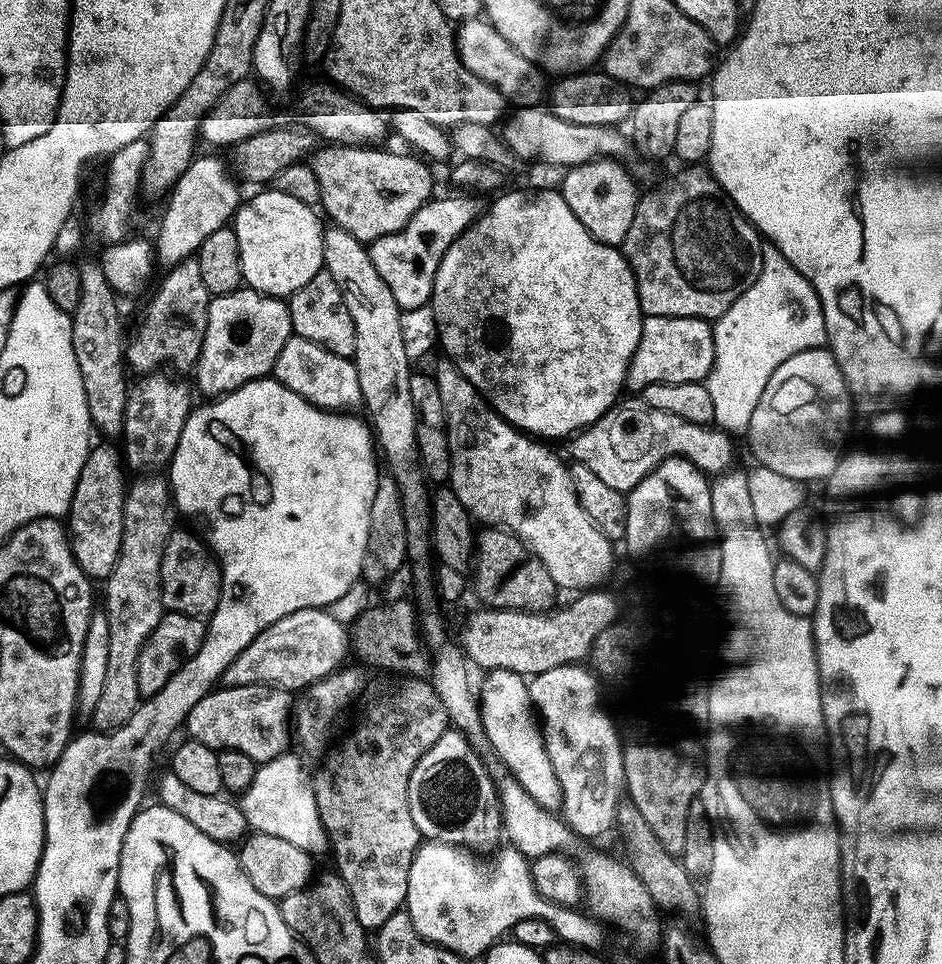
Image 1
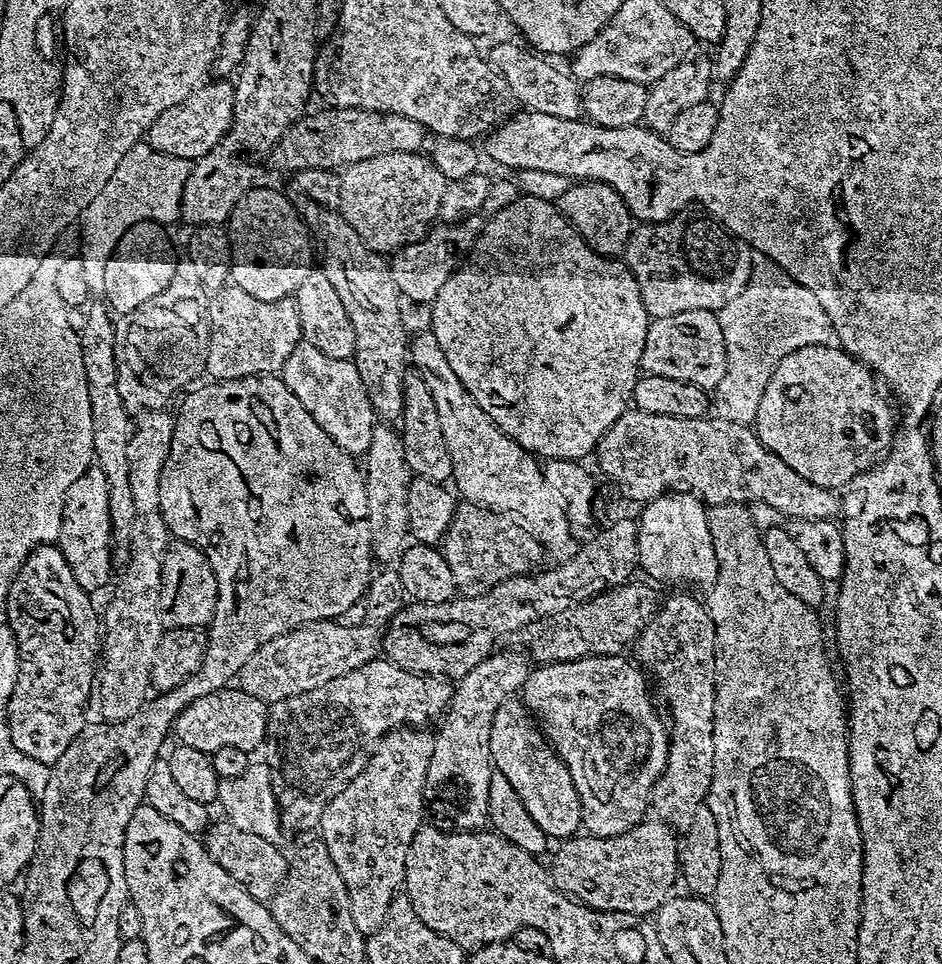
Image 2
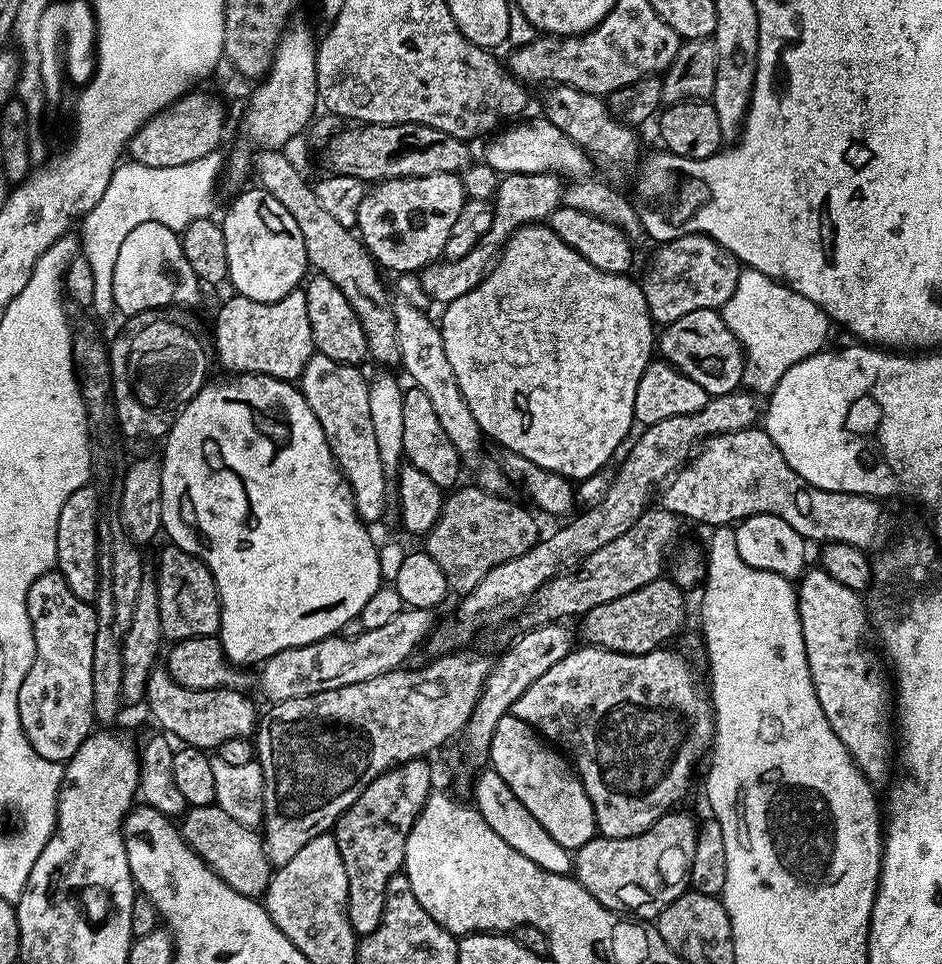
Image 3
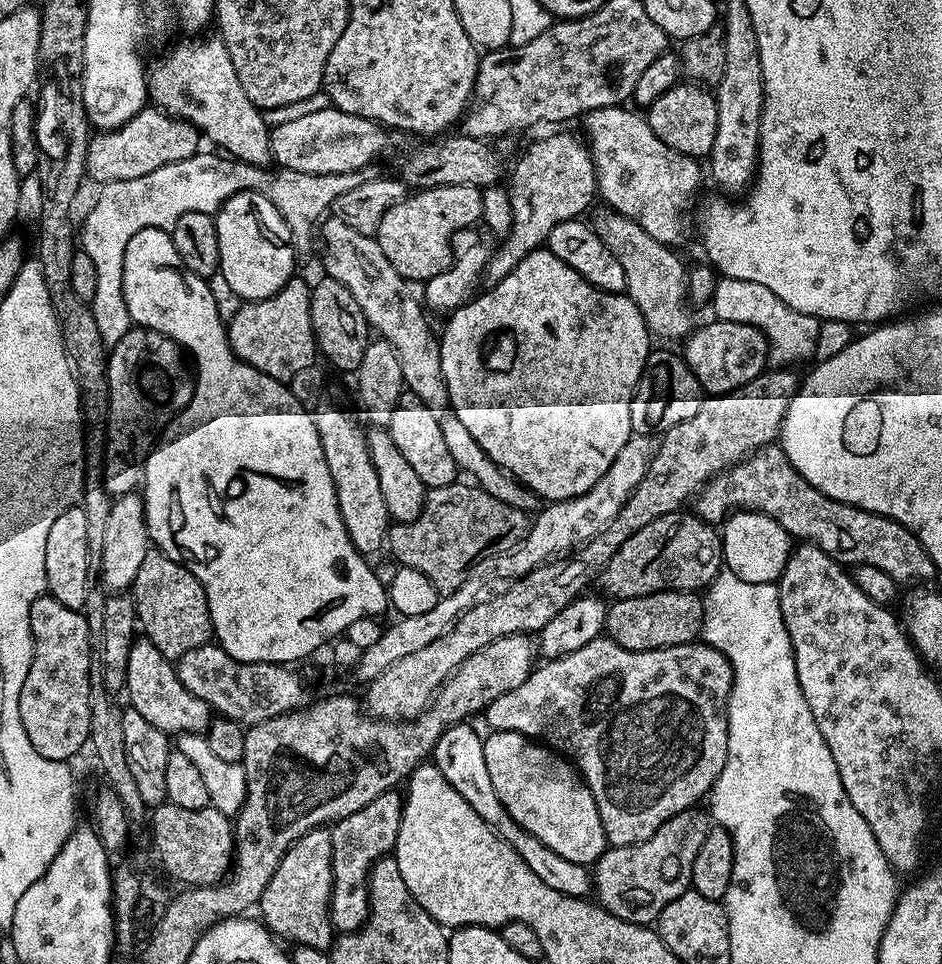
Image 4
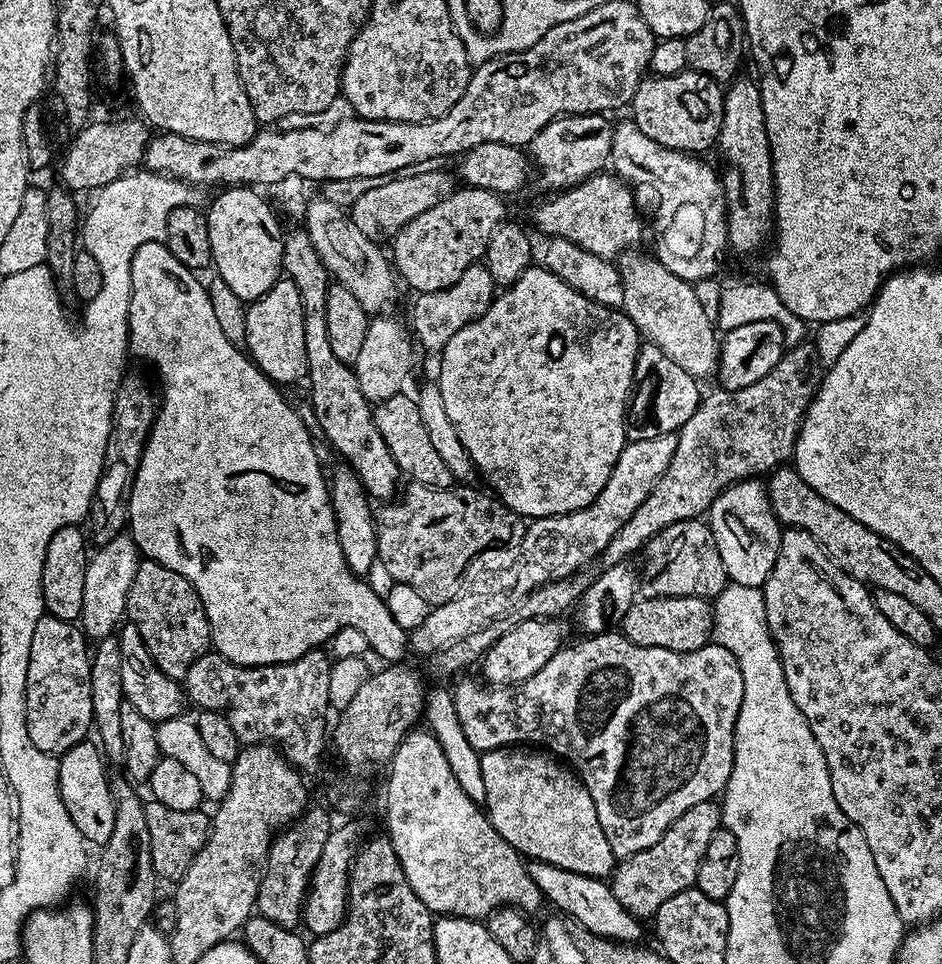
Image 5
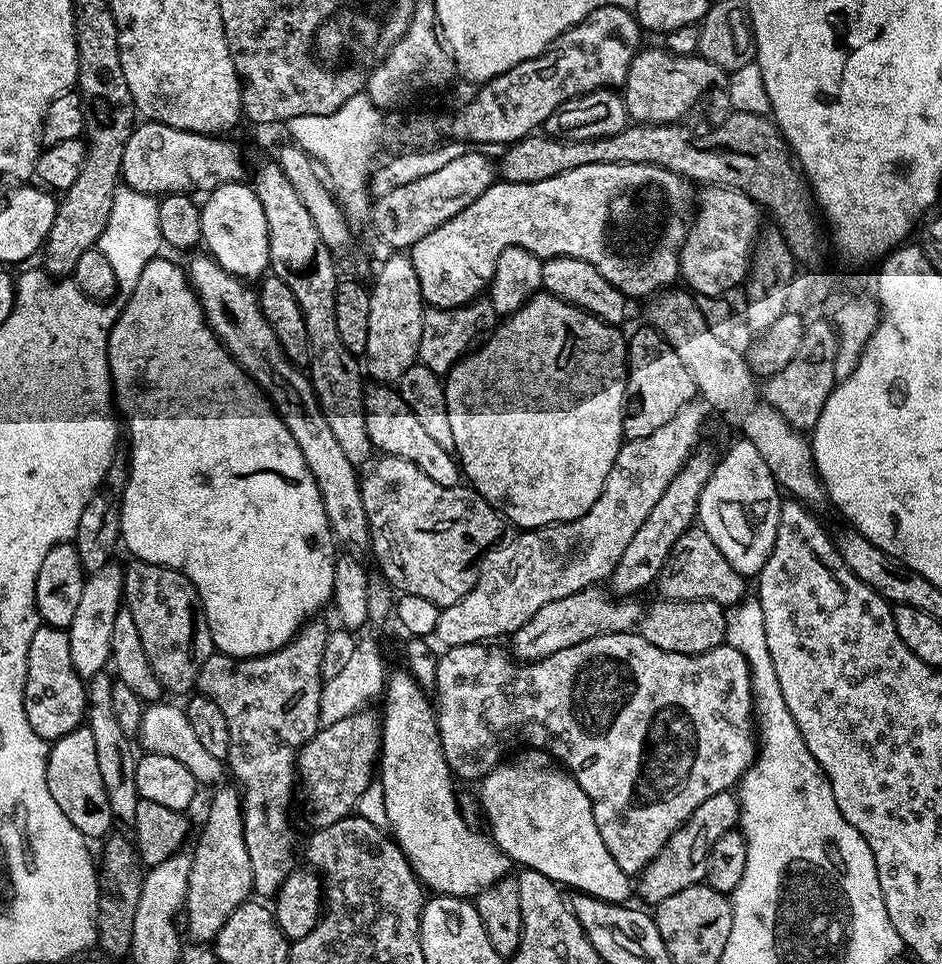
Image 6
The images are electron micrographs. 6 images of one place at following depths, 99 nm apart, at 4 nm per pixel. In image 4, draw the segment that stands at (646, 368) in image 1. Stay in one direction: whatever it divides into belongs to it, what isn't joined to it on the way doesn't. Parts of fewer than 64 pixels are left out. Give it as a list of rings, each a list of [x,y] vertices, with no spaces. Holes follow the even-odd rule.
[[[709,319],[709,324],[704,324],[691,331],[683,341],[684,349],[682,355],[684,361],[690,366],[690,370],[698,378],[701,389],[708,394],[719,394],[721,392],[733,392],[746,382],[758,378],[765,371],[768,359],[768,340],[754,326],[739,324],[729,320]]]

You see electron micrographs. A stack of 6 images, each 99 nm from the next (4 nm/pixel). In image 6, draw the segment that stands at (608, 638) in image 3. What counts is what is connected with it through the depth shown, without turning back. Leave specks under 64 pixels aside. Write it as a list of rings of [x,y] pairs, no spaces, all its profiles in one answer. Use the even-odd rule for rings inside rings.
[[[656,598],[652,605],[647,605],[638,625],[638,635],[646,638],[650,646],[674,654],[697,656],[714,650],[726,641],[726,622],[728,613],[725,605],[709,600],[665,600]]]

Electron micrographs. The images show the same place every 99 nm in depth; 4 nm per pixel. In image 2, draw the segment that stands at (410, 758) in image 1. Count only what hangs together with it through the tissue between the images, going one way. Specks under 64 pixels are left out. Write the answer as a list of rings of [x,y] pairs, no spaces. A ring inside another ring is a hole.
[[[401,726],[387,732],[376,745],[362,774],[358,774],[358,778],[351,780],[329,802],[318,825],[319,839],[323,840],[326,850],[330,850],[330,858],[334,858],[334,866],[338,866],[342,882],[346,882],[354,926],[358,926],[358,930],[366,938],[382,930],[392,909],[392,900],[403,889],[408,851],[414,842],[416,831],[426,820],[424,787],[430,754],[434,754],[436,741],[435,735],[431,731],[428,733],[428,730],[424,726]]]

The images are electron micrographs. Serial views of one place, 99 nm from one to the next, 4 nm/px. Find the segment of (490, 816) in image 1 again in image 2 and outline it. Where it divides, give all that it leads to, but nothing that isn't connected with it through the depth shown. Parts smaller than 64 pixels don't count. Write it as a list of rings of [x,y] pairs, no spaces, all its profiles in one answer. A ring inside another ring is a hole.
[[[497,650],[487,656],[470,674],[461,676],[452,693],[448,711],[435,733],[434,754],[426,772],[424,803],[431,823],[445,832],[474,832],[489,823],[490,782],[494,771],[490,754],[490,726],[498,706],[521,691],[530,671],[530,660],[523,651]]]

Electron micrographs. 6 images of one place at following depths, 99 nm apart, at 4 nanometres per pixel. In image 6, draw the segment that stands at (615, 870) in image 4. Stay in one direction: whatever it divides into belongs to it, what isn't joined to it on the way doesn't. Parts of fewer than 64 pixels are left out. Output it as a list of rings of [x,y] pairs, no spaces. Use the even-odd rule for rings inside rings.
[[[729,790],[713,794],[706,798],[686,823],[678,829],[666,842],[660,853],[639,873],[640,896],[648,906],[666,902],[666,898],[678,894],[678,890],[686,890],[686,886],[705,883],[708,875],[708,859],[710,850],[724,832],[731,832],[740,822],[740,797]]]

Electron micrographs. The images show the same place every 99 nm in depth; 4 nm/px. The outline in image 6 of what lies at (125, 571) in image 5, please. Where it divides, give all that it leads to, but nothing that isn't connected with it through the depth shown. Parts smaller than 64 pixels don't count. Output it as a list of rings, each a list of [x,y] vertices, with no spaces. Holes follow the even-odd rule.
[[[109,562],[104,568],[91,573],[82,586],[82,599],[78,601],[78,610],[74,622],[66,629],[70,638],[70,658],[72,669],[81,678],[87,678],[105,671],[112,659],[110,634],[114,634],[114,618],[124,599],[124,568]]]

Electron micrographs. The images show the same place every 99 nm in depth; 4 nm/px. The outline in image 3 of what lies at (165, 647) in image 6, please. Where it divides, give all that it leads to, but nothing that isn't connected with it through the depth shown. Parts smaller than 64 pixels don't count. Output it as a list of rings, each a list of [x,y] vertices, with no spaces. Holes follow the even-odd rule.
[[[175,546],[160,552],[160,573],[154,576],[160,615],[160,634],[165,641],[216,636],[220,631],[220,595],[210,570],[197,557]]]

